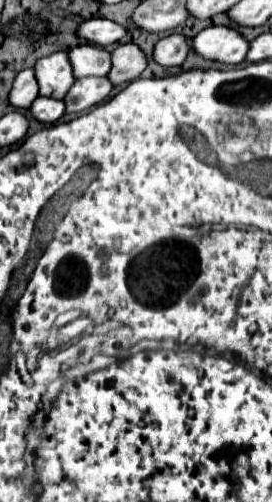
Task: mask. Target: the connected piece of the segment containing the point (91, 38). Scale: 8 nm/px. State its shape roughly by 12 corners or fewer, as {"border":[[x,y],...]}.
{"border":[[107,18],[87,20],[79,36],[97,46],[115,44],[127,34]]}

